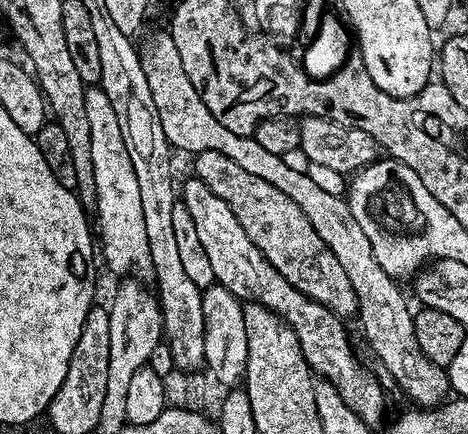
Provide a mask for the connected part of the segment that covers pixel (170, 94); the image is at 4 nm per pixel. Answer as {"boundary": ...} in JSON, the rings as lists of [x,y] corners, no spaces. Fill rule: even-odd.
{"boundary":[[[167,30],[158,32],[156,40],[149,47],[141,46],[139,53],[142,69],[146,73],[146,81],[150,81],[150,93],[154,93],[154,109],[158,109],[158,121],[162,121],[162,133],[166,133],[168,146],[177,152],[213,151],[214,153],[222,153],[222,157],[230,157],[230,161],[238,161],[241,169],[247,169],[249,173],[254,173],[254,177],[262,177],[262,181],[267,181],[269,185],[274,185],[274,189],[286,193],[286,197],[290,197],[290,201],[294,201],[294,205],[298,205],[298,209],[302,209],[302,213],[306,213],[310,225],[314,225],[318,237],[322,237],[322,241],[328,246],[330,253],[334,253],[334,257],[338,257],[338,265],[342,265],[342,269],[346,269],[346,277],[350,277],[350,285],[354,285],[354,297],[358,297],[358,320],[360,319],[360,327],[364,330],[364,339],[368,342],[369,349],[380,358],[379,366],[389,371],[394,379],[394,385],[397,388],[400,387],[403,393],[415,402],[413,403],[415,406],[422,409],[439,406],[451,390],[447,370],[434,365],[420,354],[418,337],[414,337],[413,308],[408,308],[408,303],[404,300],[403,293],[400,292],[399,285],[401,284],[388,275],[385,269],[382,269],[382,265],[378,263],[370,240],[367,239],[365,233],[362,233],[362,228],[355,221],[354,214],[352,214],[347,202],[341,196],[326,193],[326,189],[321,189],[315,181],[310,181],[307,170],[300,168],[299,171],[298,168],[291,167],[285,156],[269,153],[264,146],[258,145],[255,137],[239,135],[236,131],[226,129],[226,125],[222,125],[222,121],[218,117],[214,117],[214,113],[210,113],[210,109],[206,109],[204,99],[198,97],[198,89],[194,89],[194,85],[190,85],[190,77],[186,77],[186,69],[182,69],[182,56],[174,45],[174,37]]]}

